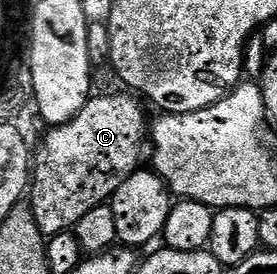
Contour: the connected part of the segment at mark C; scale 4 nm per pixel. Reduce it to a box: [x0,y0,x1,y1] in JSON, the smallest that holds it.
[28,92,148,238]

